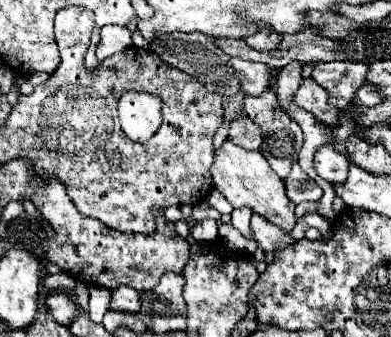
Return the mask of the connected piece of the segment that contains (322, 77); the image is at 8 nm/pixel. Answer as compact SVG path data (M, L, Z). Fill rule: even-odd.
M316 63L312 79L316 79L332 99L332 105L346 107L352 103L356 91L366 83L366 63Z

